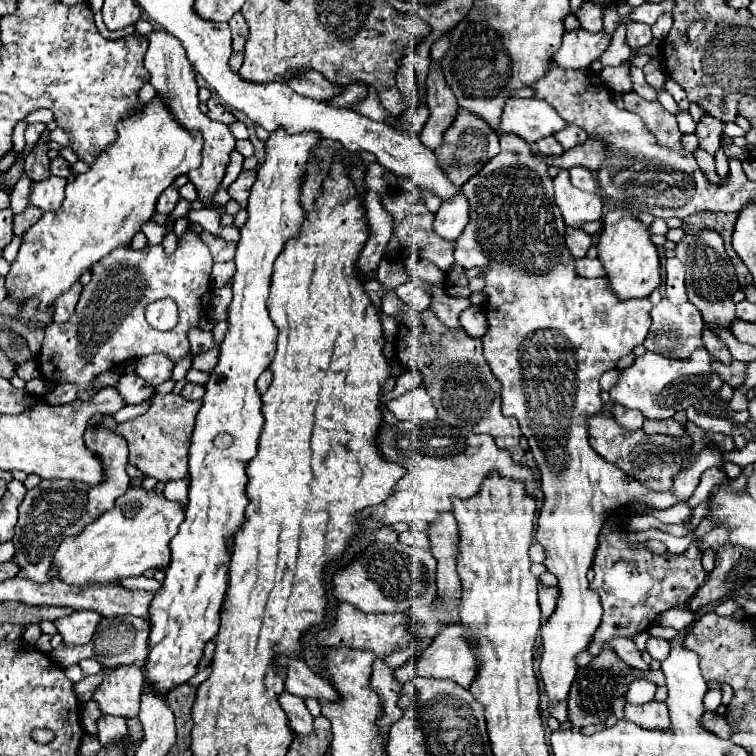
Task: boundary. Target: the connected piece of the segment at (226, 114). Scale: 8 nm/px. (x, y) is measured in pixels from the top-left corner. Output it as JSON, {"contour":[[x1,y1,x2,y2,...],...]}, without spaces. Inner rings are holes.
{"contour":[[213,95,213,97,207,101,207,107,209,107,209,113,207,113,207,115,209,115,213,121,221,121,221,123,225,123,225,125,229,125,229,123,235,121,233,113,225,107,225,103,223,103,217,95]]}

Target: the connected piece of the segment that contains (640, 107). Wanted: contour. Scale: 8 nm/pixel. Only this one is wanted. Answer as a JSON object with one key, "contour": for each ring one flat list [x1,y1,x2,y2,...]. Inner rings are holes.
{"contour":[[627,93,623,95,625,107,631,113,637,113,643,123,647,125,647,129,659,139,659,143,663,143,665,147,671,149,681,149,681,137,683,133,677,127,677,119,665,111,661,107,661,103,651,103,651,101,643,101,639,95,635,93]]}

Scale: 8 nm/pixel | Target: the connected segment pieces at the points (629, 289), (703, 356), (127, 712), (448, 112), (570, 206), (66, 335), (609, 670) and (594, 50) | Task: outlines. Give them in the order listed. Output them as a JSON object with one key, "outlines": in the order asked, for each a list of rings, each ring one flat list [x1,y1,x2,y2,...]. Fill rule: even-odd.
{"outlines":[[[623,209,609,211,603,219,603,233,597,243,599,261,605,267,605,277,609,281,611,291,619,299,641,299,649,297,661,283,659,271,659,255,657,247,651,243,649,229,639,223,633,215,627,215]],[[705,347,697,349,687,361,667,359,655,353,645,353,635,357,633,365,623,369,619,381,609,389,611,401,627,409,641,411,647,419,669,419,677,411,695,407,697,411,707,411,713,403,713,395,721,389,721,379,711,371,711,355]],[[119,665,113,673,103,677,101,685,93,691,93,701,107,715,135,717,141,693,143,671,137,665]],[[431,61,425,83,427,83,427,105,429,105,431,117,429,117,427,125,423,127,421,141,425,143,425,147,435,149,443,141,443,131,455,119,459,105,455,101,453,91,445,83,441,67,435,61]],[[563,169,553,179,555,185,555,205,561,211,565,225,581,227,583,223,597,221,603,217,603,203,597,193,585,193,571,185,569,171]],[[193,231,181,235,179,247,171,255,165,255,161,245,147,245,141,251,131,249,131,245,117,247,91,267,91,281,83,287,81,299,69,321,45,329,41,357,37,357,41,375,49,381,75,385,77,399,89,401,99,391,93,379,127,359,165,353,173,361,179,361,189,351,189,327,197,327,199,319,207,315,211,267,211,253],[165,297,175,299,179,307,179,323,171,331,157,331,145,321,145,307]],[[603,647,603,651,593,657,593,661,579,669,573,685,571,685,571,691,569,691,569,721,575,725,575,727,585,727,585,725,599,725,599,723,605,723,605,719,611,715,611,705,613,705,613,699,619,697,619,695,625,695,629,683,637,677,647,677,651,679,655,685,665,685,665,675,663,671,649,671,649,673,643,673,643,671,637,671,633,667,629,667,627,663,623,663,617,653,609,647]],[[585,29,567,31,559,51,553,55,553,61,567,69,589,67,601,53,609,47,611,35,603,29,599,33,589,33]]]}

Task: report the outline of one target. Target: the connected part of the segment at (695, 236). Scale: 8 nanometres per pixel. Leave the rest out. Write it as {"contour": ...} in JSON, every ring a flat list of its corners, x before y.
{"contour":[[711,229,685,233,685,237,677,243,675,253,677,259,681,259,687,269,685,283,687,283,689,301,701,311,705,323,711,327,729,327,731,319,735,319,735,303,731,295,739,289,739,283,731,259,723,247,723,237]]}

